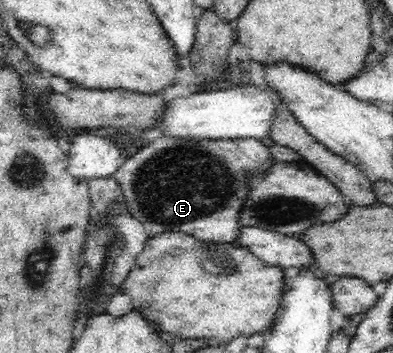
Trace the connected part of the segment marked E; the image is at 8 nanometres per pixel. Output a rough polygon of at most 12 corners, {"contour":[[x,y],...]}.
{"contour":[[158,134],[119,166],[149,236],[181,230],[265,264],[352,204],[261,139]]}

